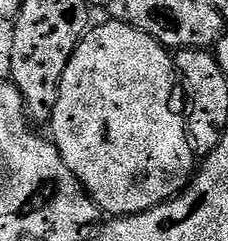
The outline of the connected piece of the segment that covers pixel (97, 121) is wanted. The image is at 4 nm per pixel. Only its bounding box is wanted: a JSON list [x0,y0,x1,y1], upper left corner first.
[51,22,195,217]

